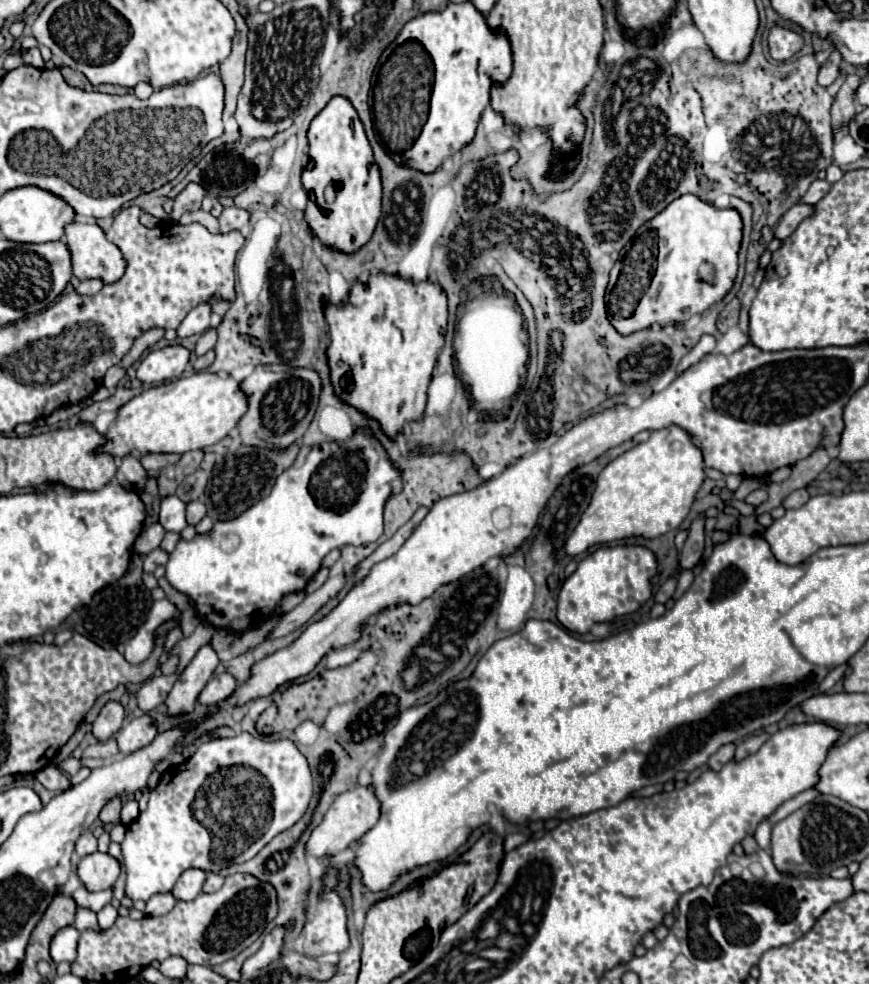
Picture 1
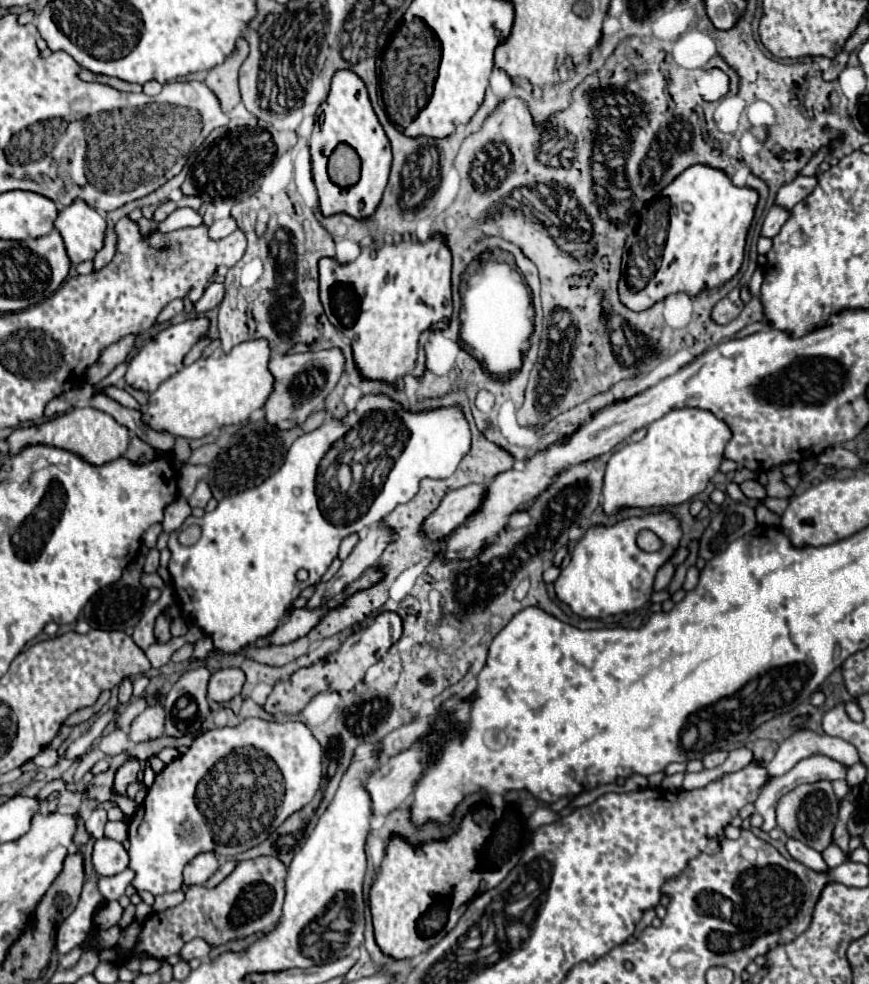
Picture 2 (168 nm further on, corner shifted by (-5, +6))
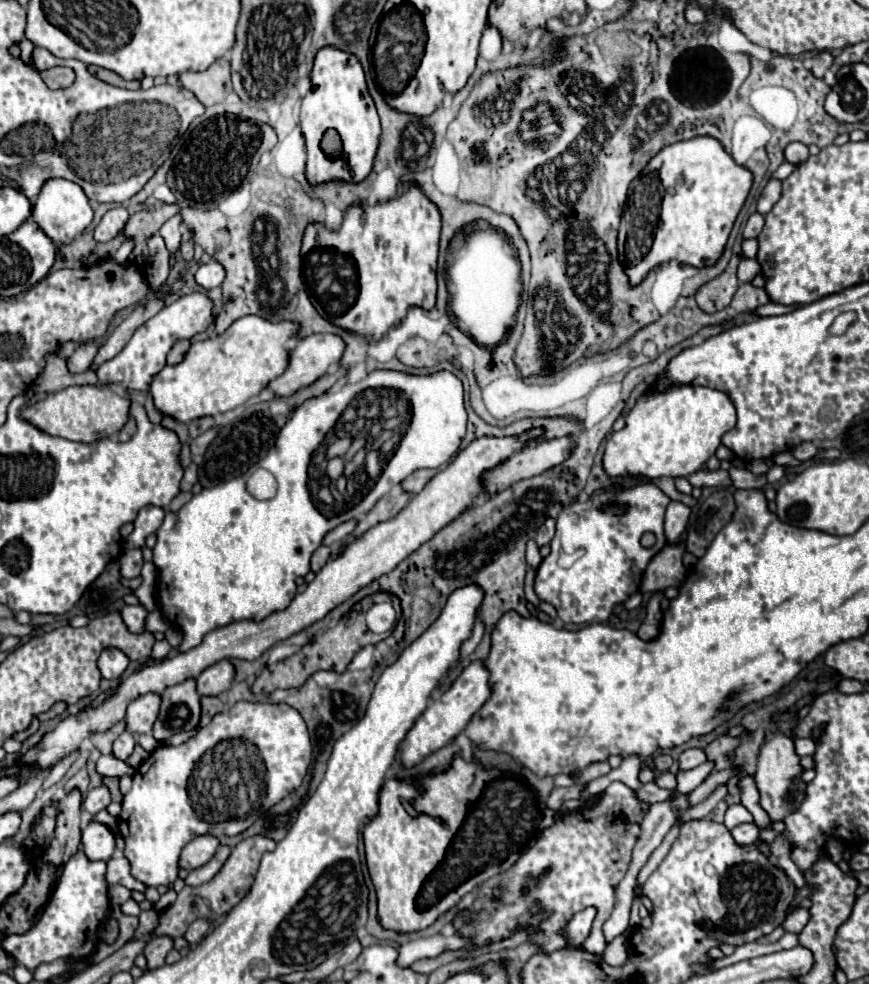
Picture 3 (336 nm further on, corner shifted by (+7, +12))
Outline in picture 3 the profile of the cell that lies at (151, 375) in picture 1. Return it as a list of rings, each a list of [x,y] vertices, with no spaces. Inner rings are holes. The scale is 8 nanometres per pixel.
[[[191,292],[165,306],[159,314],[149,318],[143,326],[139,326],[125,348],[111,360],[103,362],[97,368],[97,378],[113,384],[125,384],[127,390],[149,390],[157,372],[163,370],[165,358],[177,340],[189,340],[197,332],[205,332],[207,326],[215,320],[213,316],[213,300],[205,292]]]

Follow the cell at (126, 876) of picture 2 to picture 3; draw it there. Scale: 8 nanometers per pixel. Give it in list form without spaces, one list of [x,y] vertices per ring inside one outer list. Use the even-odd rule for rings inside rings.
[[[115,849],[115,852],[112,855],[111,860],[107,862],[107,884],[123,884],[127,886],[129,890],[139,890],[139,892],[145,892],[145,884],[135,880],[131,876],[131,870],[129,870],[129,860],[127,858],[118,858],[124,857],[122,851],[118,852]]]

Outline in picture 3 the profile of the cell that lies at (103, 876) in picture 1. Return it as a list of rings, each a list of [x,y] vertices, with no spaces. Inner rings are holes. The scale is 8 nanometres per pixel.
[[[89,822],[83,830],[83,852],[89,860],[109,860],[115,850],[113,832],[101,822]]]

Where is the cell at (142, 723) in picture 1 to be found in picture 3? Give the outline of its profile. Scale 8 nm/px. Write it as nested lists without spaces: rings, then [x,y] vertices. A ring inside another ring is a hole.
[[[145,694],[139,696],[137,700],[133,700],[127,708],[127,730],[137,734],[151,734],[151,728],[157,720],[159,714],[159,706],[161,706],[161,696],[159,694]]]

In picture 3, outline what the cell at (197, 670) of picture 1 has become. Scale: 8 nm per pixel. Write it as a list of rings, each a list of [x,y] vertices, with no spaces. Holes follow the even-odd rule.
[[[189,678],[177,686],[167,688],[163,694],[159,718],[153,726],[155,740],[163,742],[177,732],[189,732],[199,724],[201,696],[195,690],[195,680]]]

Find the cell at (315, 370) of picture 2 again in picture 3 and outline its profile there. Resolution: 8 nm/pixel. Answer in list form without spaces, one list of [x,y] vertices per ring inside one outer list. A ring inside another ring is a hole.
[[[311,334],[299,338],[291,348],[291,360],[287,370],[275,378],[269,388],[279,396],[291,396],[299,388],[305,388],[327,374],[329,366],[341,360],[345,342],[337,334]]]

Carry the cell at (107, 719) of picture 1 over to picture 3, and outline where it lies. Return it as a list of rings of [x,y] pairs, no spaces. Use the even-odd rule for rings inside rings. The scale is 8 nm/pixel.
[[[103,648],[97,664],[99,664],[99,670],[101,670],[103,678],[119,680],[121,674],[125,672],[127,664],[129,664],[129,658],[117,648]]]

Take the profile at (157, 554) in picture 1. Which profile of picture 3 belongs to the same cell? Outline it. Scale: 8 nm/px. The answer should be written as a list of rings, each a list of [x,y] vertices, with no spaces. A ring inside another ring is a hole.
[[[123,550],[119,562],[121,562],[123,578],[137,578],[141,574],[141,566],[143,566],[141,550]]]

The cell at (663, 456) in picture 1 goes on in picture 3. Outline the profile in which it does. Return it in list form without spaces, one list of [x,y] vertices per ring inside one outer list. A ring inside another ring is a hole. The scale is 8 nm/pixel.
[[[669,386],[667,390],[647,388],[635,406],[627,412],[627,424],[623,430],[613,432],[605,446],[603,466],[609,476],[689,476],[703,468],[715,450],[721,446],[721,436],[729,432],[735,422],[733,400],[707,386]]]

